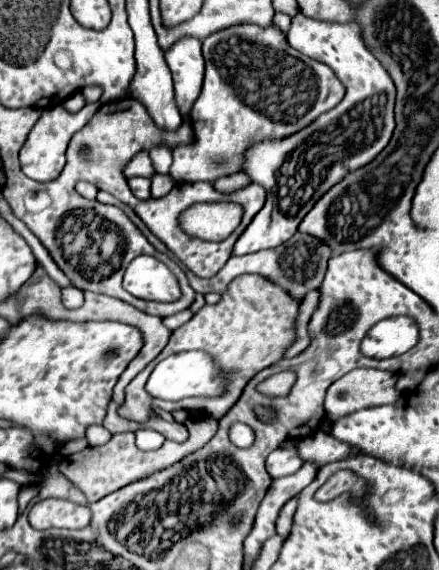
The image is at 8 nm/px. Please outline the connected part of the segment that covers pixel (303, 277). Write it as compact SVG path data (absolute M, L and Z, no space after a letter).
M296 233L288 243L284 245L278 245L276 249L266 249L266 251L256 251L256 253L250 253L250 255L234 255L228 259L228 263L212 277L212 279L202 279L198 275L194 275L190 269L186 269L186 275L188 275L188 283L192 285L194 291L202 291L202 293L222 293L224 287L238 275L244 275L244 273L256 273L256 275L262 275L262 277L268 277L274 285L280 285L282 289L288 289L288 293L296 295L296 301L302 301L302 297L314 289L320 287L322 283L322 277L326 273L326 263L330 259L330 247L324 245L322 241L318 241L316 237L312 235L300 235Z

